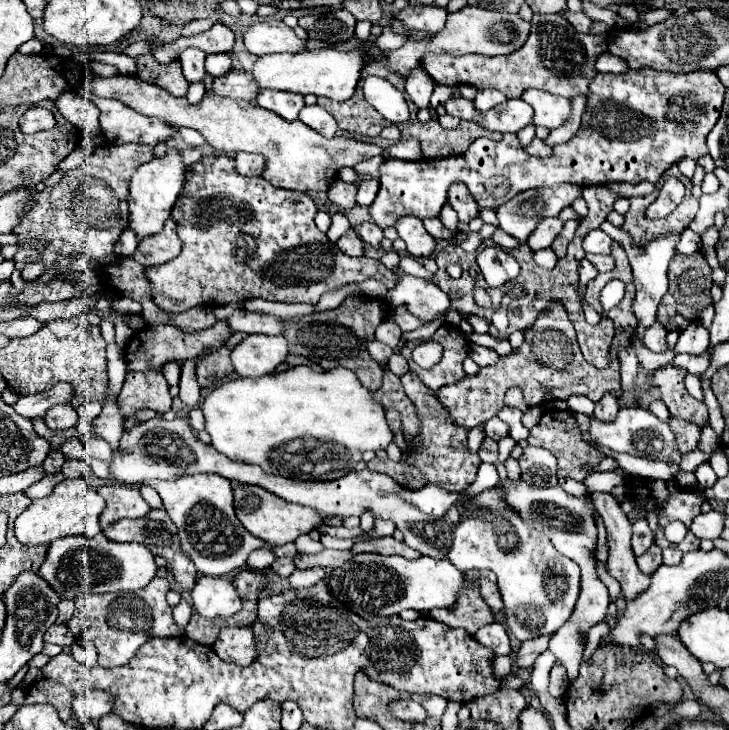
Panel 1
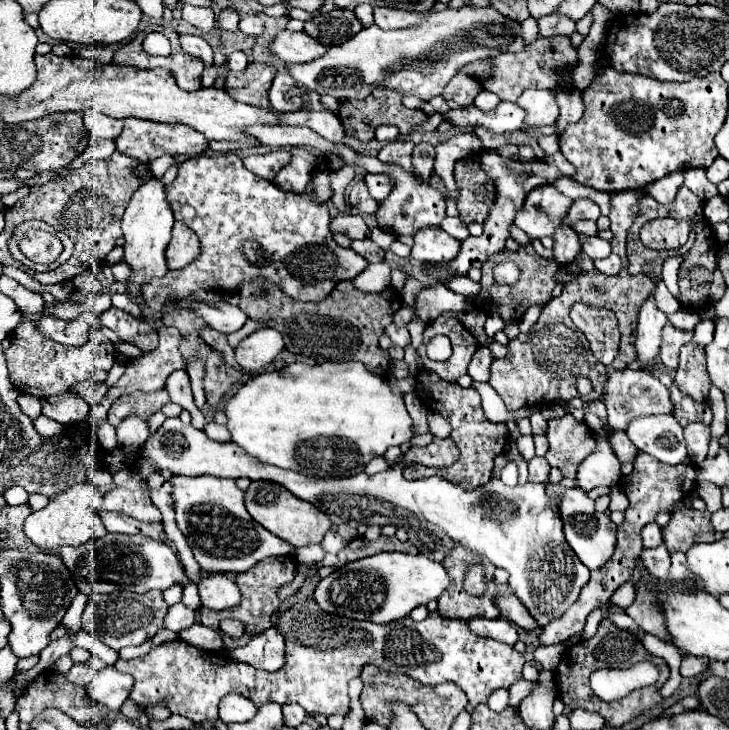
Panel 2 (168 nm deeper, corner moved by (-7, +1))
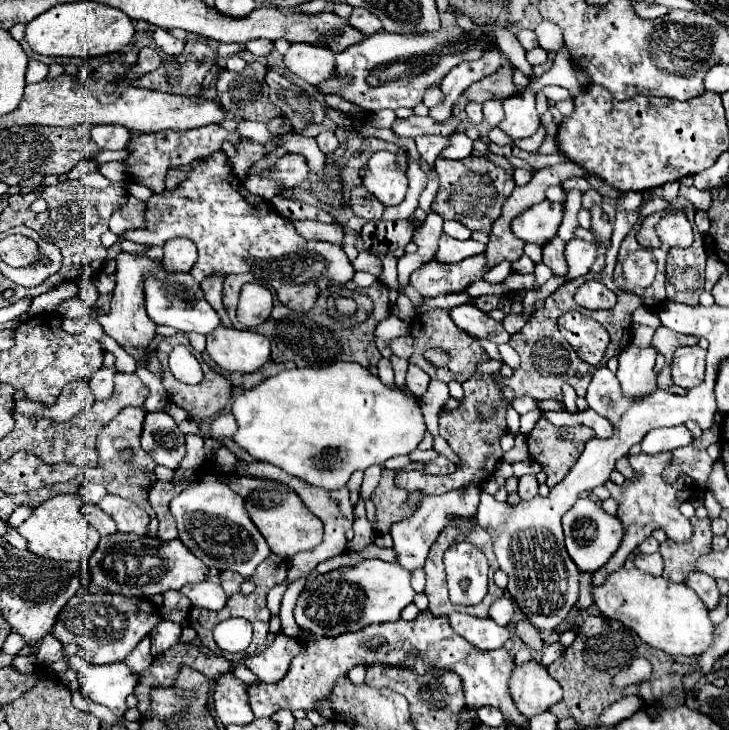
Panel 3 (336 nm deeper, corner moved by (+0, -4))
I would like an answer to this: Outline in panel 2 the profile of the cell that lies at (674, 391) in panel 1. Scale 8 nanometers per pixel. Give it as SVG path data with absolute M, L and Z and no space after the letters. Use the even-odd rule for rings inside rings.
M691 341L681 347L681 359L679 359L679 367L675 371L675 383L689 397L707 399L711 381L709 381L709 375L705 369L703 345Z

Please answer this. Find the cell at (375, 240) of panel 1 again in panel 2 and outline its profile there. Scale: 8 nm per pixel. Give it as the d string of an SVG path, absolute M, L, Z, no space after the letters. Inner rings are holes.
M337 215L337 217L331 217L329 229L331 233L343 233L349 239L365 239L365 233L369 227L361 215Z

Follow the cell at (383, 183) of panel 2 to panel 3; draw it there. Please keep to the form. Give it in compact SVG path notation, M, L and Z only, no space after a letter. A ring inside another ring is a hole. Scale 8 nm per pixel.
M386 150L372 154L362 176L362 184L384 206L400 204L408 190L408 178L398 164L398 154Z

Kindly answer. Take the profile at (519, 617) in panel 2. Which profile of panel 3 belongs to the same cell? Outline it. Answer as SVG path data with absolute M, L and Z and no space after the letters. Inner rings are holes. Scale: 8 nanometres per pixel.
M518 620L518 622L514 624L514 634L516 634L526 646L530 646L532 650L540 650L540 648L542 648L542 636L540 636L540 632L538 632L532 624L528 624L528 620Z

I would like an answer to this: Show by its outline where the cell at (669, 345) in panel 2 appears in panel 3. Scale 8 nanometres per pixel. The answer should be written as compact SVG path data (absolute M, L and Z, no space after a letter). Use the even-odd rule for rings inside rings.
M658 328L654 332L654 338L652 338L652 346L664 354L666 358L666 364L672 364L672 356L674 356L674 350L680 348L680 346L690 346L690 344L698 344L698 338L694 336L686 336L686 334L678 334L678 332L672 332L668 328Z

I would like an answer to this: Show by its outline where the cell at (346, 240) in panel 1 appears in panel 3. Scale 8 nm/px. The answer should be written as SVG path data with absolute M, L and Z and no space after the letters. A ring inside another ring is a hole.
M360 252L358 256L356 256L356 260L352 260L352 266L354 266L354 270L362 270L362 272L370 272L370 274L374 274L374 276L378 276L380 272L382 272L382 262L380 262L380 258L376 256L376 254L372 254L372 252Z

